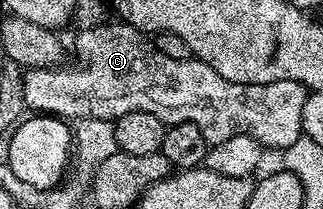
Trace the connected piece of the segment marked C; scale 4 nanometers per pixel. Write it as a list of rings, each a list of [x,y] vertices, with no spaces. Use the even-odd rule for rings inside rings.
[[[109,19],[104,24],[95,27],[87,27],[80,30],[76,34],[77,37],[77,62],[74,65],[62,63],[52,69],[30,69],[25,73],[26,77],[21,81],[21,97],[30,105],[30,110],[36,111],[41,115],[52,115],[62,119],[99,119],[100,121],[114,122],[123,115],[131,115],[131,111],[147,111],[147,115],[155,115],[155,119],[165,122],[166,126],[178,125],[179,123],[195,123],[195,127],[199,127],[199,131],[203,131],[203,139],[208,141],[210,145],[218,145],[227,139],[231,139],[231,135],[251,135],[251,139],[255,139],[266,150],[277,149],[284,151],[287,147],[291,147],[291,143],[295,143],[302,137],[301,124],[303,123],[303,103],[307,96],[307,90],[304,85],[295,83],[294,81],[280,81],[279,83],[263,83],[262,85],[244,85],[243,83],[231,83],[231,79],[223,79],[223,75],[219,75],[219,71],[215,71],[211,67],[207,67],[207,63],[196,59],[180,61],[179,59],[171,59],[167,55],[163,55],[163,51],[157,49],[156,44],[140,29],[126,25],[120,19]]]

